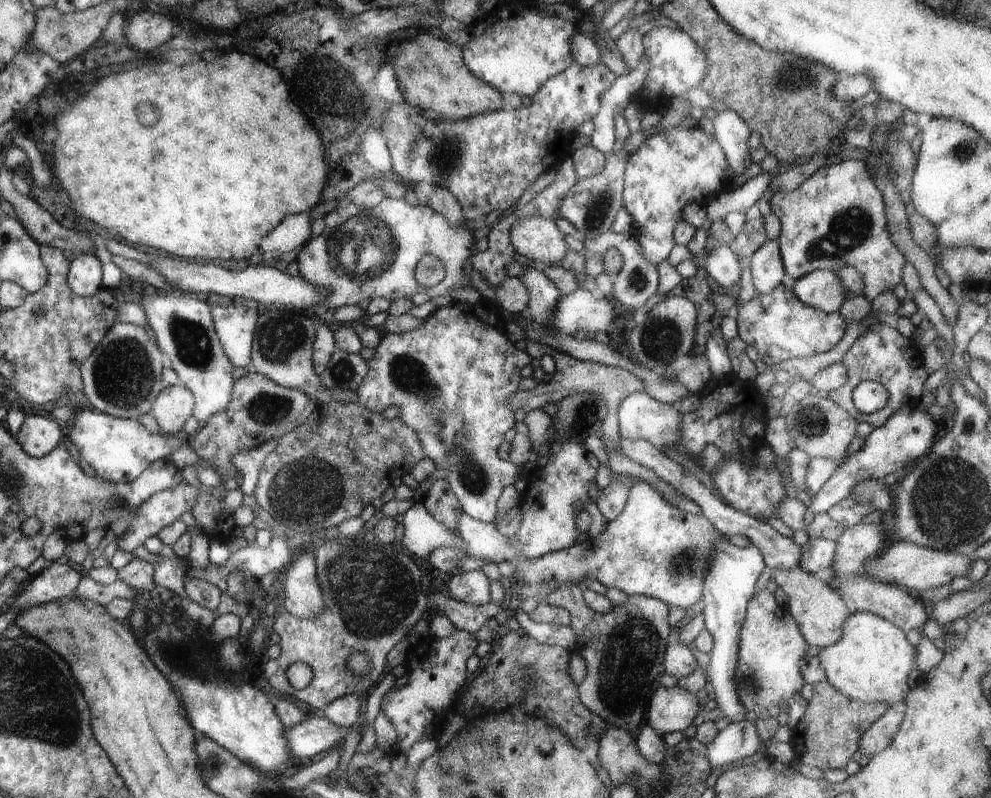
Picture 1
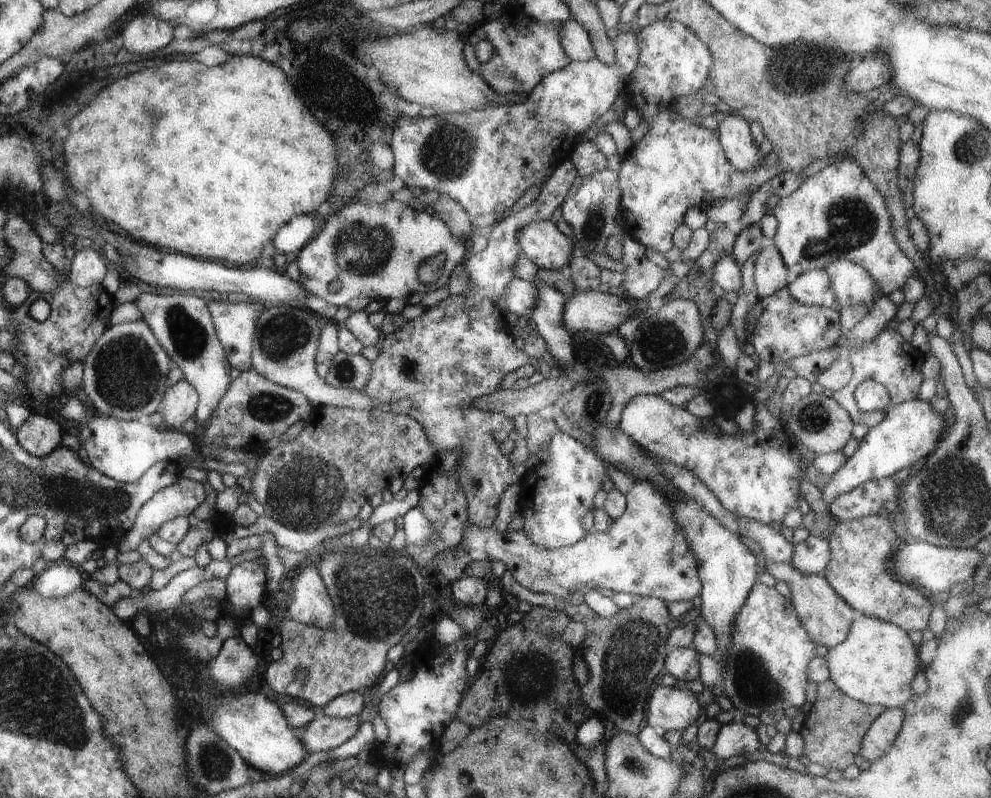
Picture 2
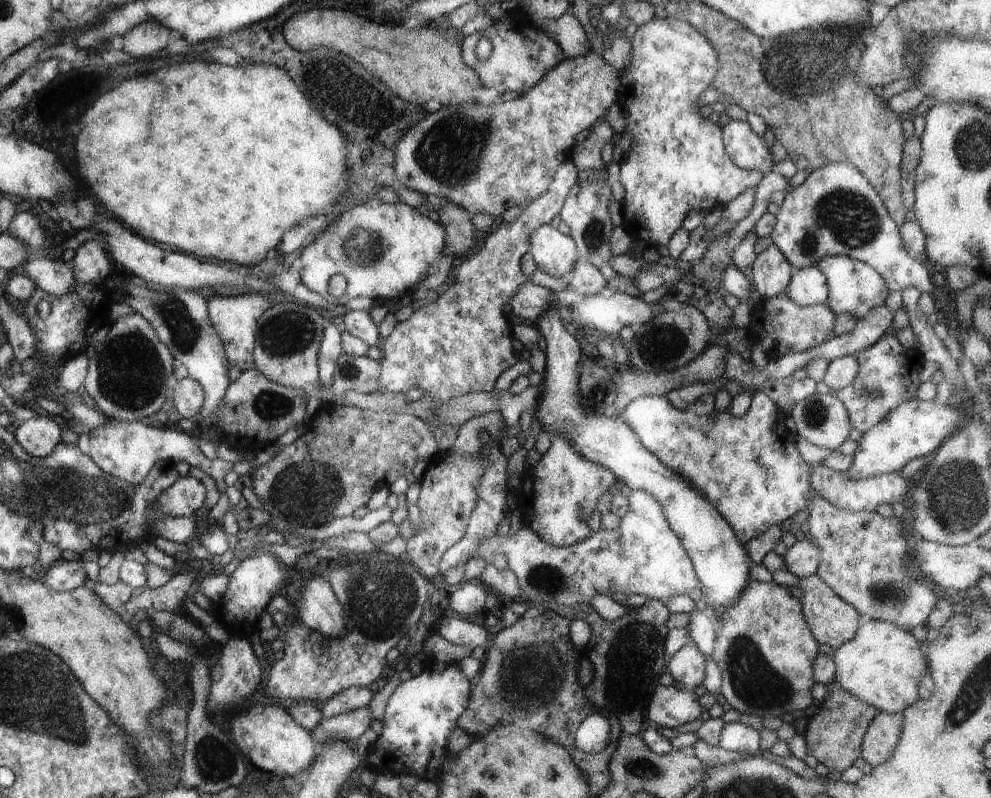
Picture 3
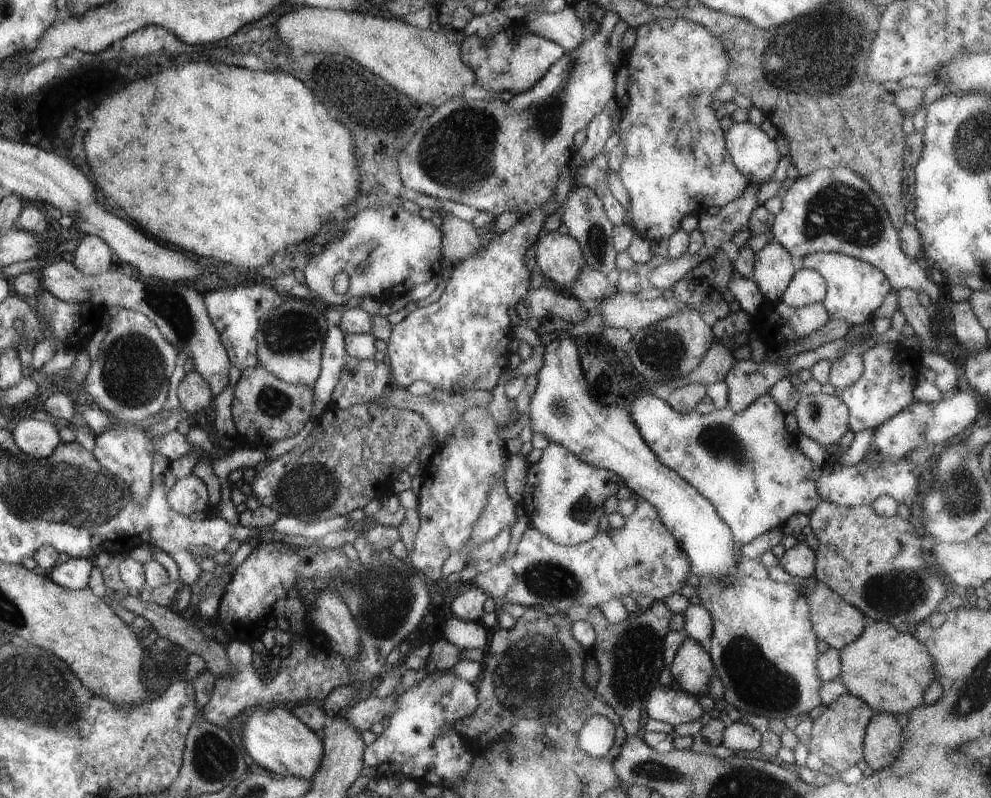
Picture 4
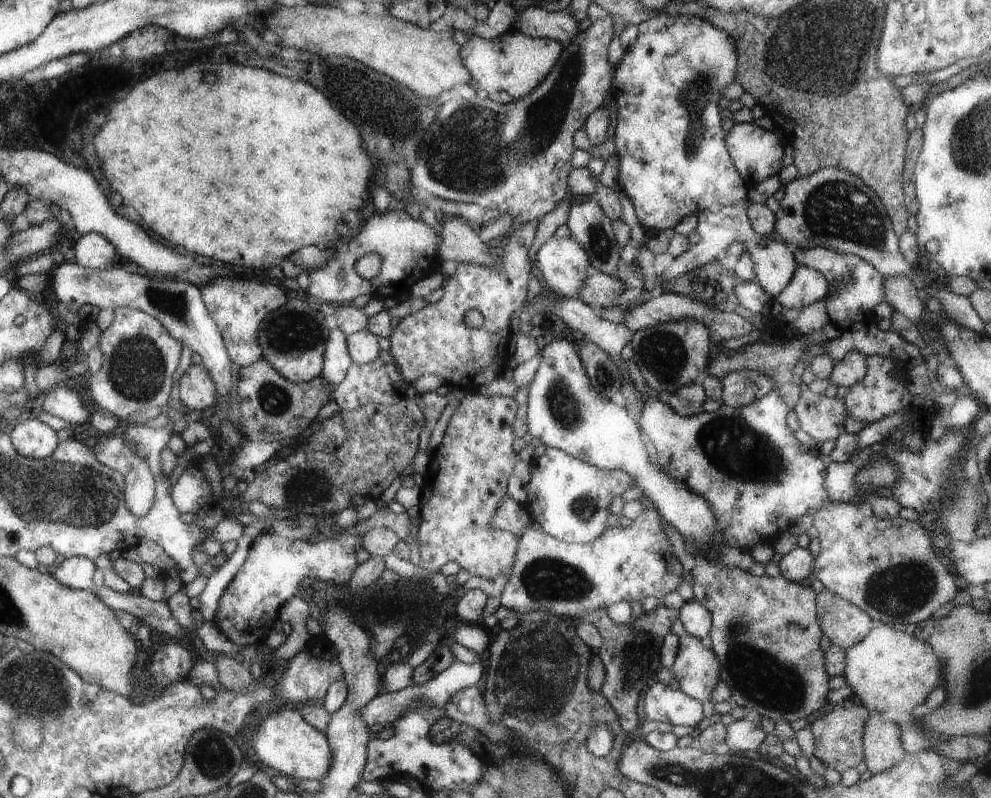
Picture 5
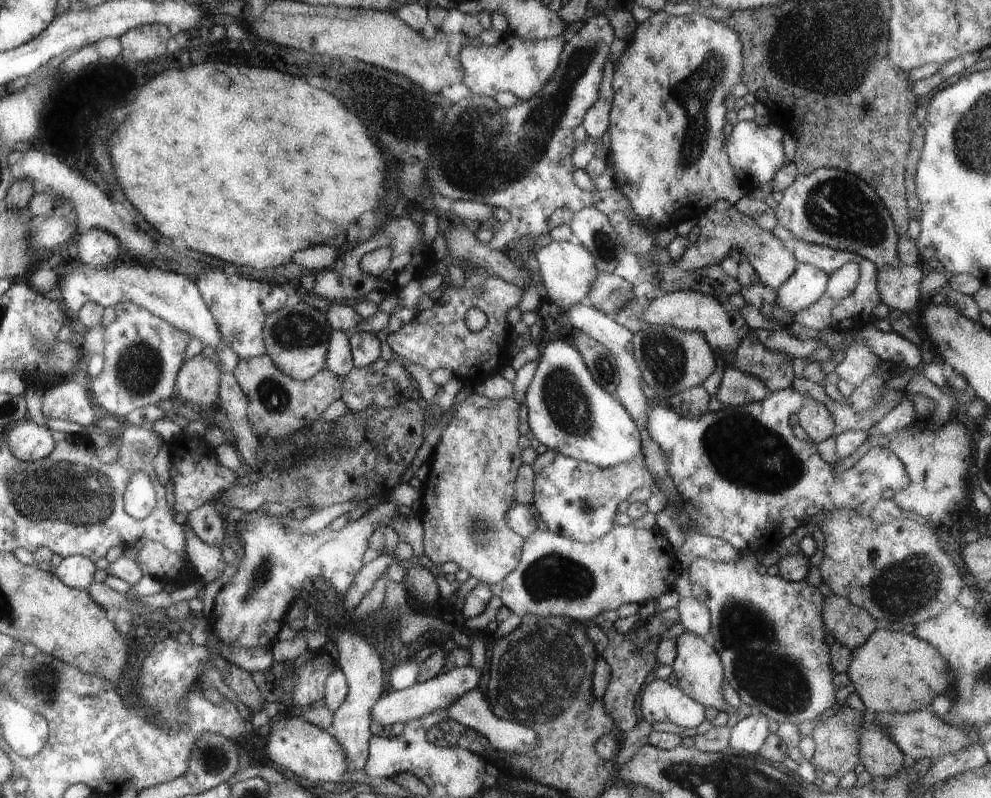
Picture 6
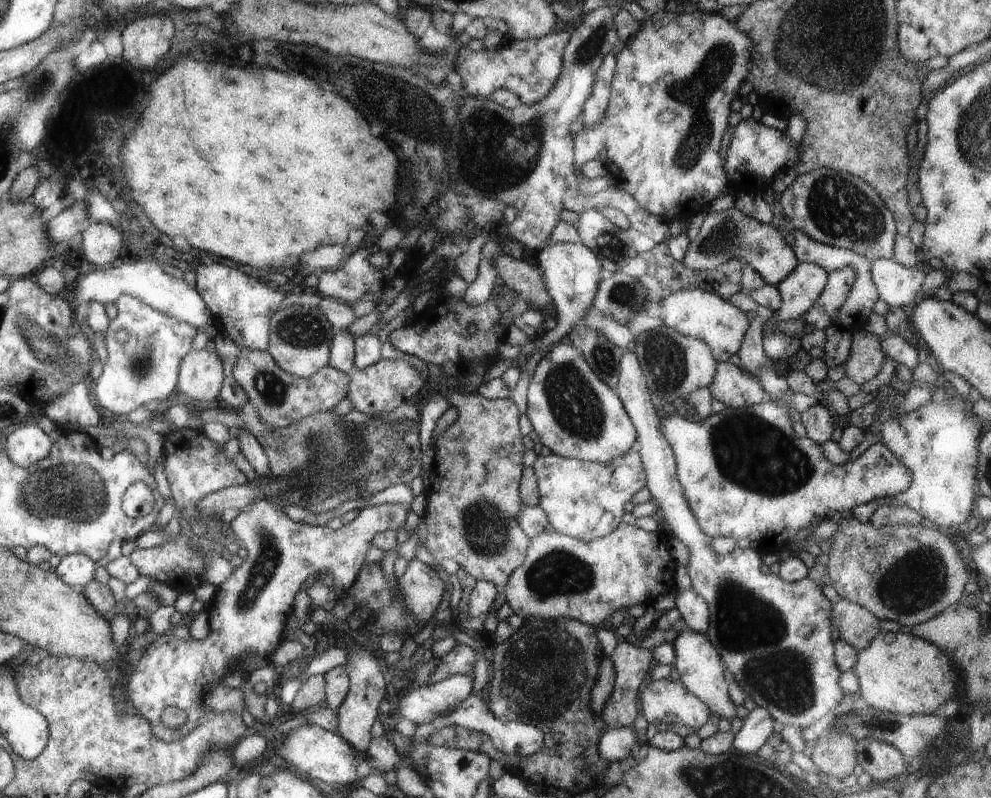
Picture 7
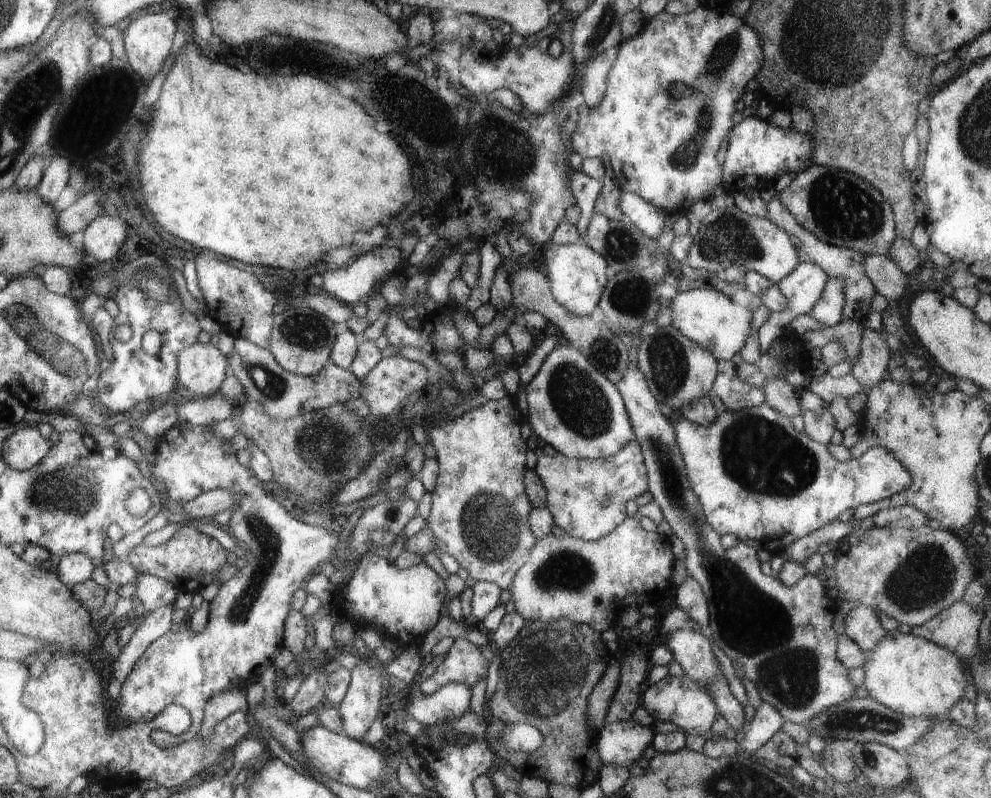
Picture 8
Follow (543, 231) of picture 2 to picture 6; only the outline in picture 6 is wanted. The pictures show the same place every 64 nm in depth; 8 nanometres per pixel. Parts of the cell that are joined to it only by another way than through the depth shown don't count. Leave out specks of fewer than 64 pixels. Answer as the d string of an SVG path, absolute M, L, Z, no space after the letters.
M551 241L536 250L535 258L539 264L541 286L546 291L545 295L562 311L567 310L569 306L577 304L581 298L587 296L591 282L598 272L595 270L595 262L593 262L591 254L583 246L570 241Z

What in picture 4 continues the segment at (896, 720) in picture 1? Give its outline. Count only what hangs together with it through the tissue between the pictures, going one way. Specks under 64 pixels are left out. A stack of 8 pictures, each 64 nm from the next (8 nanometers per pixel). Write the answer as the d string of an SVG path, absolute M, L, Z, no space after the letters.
M875 713L869 720L862 741L862 759L872 771L889 766L901 748L902 729L893 714Z

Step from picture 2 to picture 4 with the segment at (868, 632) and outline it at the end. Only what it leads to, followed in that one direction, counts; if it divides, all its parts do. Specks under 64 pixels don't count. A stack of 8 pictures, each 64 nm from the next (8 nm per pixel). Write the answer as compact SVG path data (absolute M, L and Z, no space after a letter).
M868 621L861 634L838 652L838 678L847 693L876 713L906 714L923 703L923 690L934 680L933 660L925 652L921 639L915 639L909 632L897 632L884 621Z

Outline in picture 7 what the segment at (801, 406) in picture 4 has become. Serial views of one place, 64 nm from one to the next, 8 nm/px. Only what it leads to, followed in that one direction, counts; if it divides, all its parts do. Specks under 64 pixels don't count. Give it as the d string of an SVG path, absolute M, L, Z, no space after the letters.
M819 403L803 410L800 413L799 421L805 429L805 437L817 445L821 445L830 439L835 427L832 414L825 406Z

